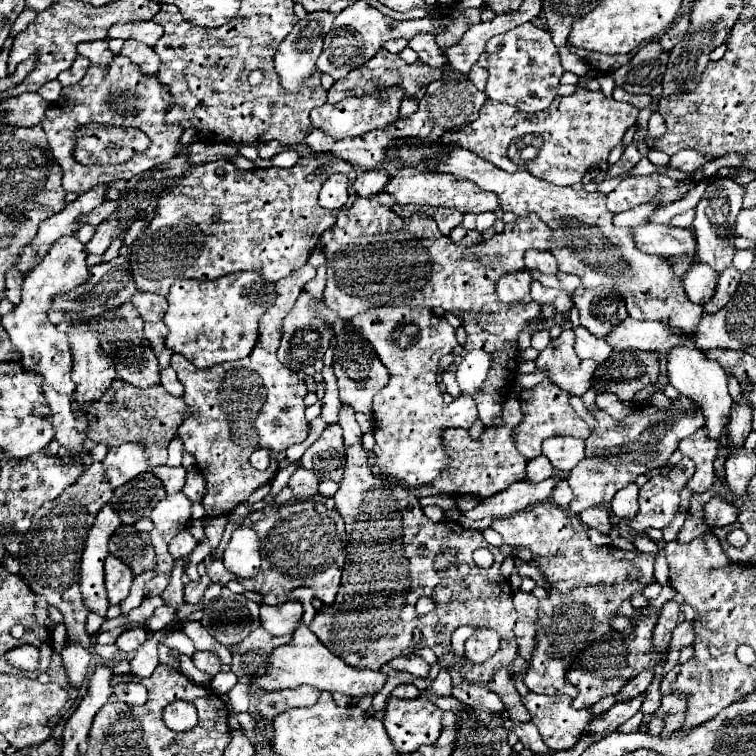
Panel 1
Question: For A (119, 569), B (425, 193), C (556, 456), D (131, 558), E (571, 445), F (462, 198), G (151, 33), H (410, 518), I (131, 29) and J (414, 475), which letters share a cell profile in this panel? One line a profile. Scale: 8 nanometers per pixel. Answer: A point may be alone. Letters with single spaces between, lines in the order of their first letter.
A
B F
C E
D
G I
H
J

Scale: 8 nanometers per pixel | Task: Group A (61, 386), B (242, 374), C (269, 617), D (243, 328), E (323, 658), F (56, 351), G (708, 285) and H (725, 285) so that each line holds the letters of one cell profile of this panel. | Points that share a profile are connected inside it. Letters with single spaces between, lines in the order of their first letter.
A F
B
C
D
E
G
H

